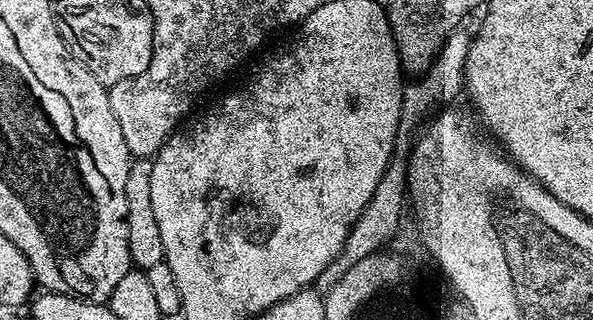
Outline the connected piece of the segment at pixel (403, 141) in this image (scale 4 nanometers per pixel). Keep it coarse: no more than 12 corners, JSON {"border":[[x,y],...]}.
{"border":[[452,31],[430,69],[405,84],[382,179],[319,274],[327,291],[383,250],[406,207],[417,129],[463,94],[471,34]]}

